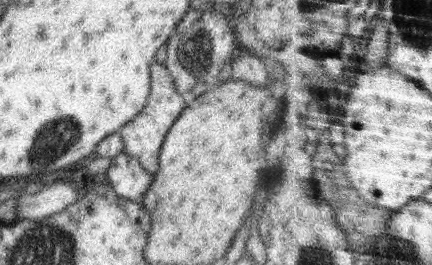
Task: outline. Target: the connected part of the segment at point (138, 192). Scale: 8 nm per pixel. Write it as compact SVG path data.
M125 152L111 159L109 169L102 178L119 196L132 201L140 201L155 180L155 176L144 170L136 156Z

